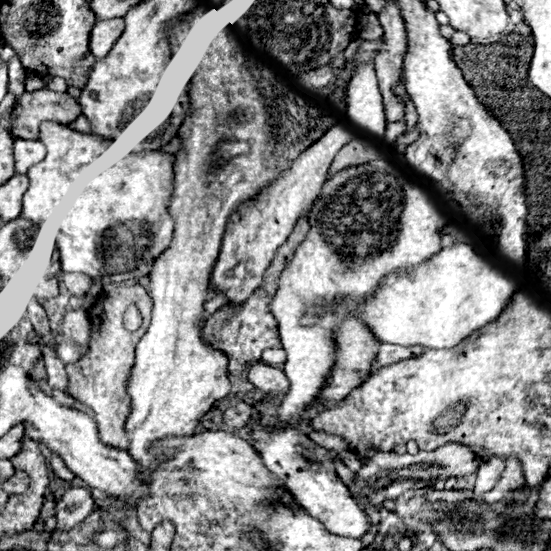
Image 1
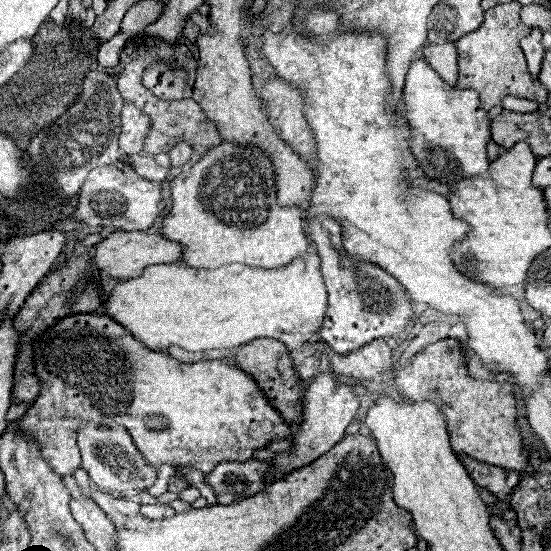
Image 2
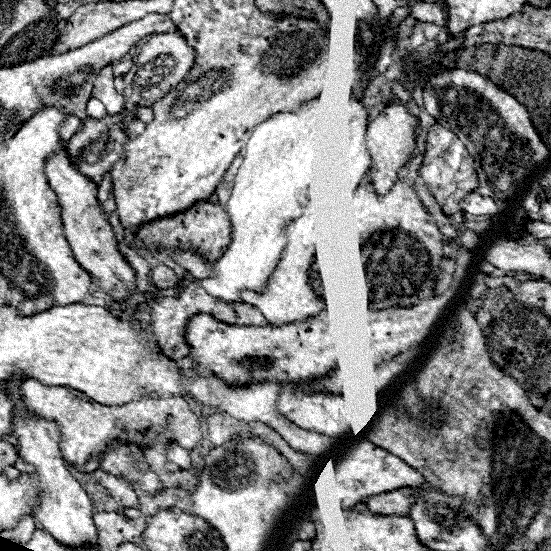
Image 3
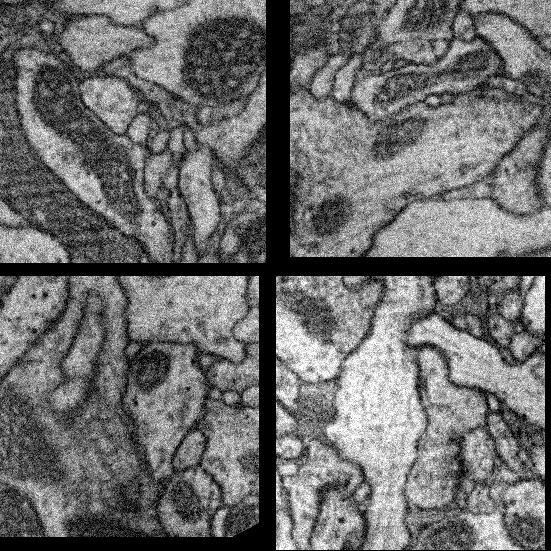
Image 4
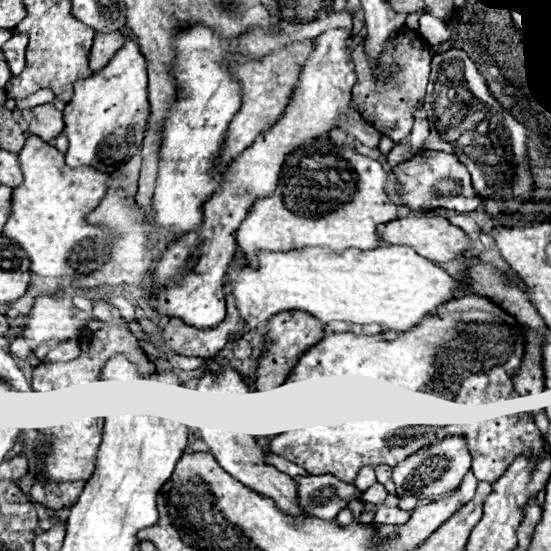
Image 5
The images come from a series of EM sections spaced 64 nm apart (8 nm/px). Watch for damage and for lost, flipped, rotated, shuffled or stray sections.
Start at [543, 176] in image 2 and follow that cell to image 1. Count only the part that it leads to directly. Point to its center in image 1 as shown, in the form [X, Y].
[29, 153]

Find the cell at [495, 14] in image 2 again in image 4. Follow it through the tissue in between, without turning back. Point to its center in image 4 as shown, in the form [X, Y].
[240, 454]

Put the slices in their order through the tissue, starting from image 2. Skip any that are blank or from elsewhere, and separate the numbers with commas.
2, 5, 3, 4, 1

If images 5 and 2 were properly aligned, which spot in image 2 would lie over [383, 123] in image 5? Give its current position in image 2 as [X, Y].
[167, 135]

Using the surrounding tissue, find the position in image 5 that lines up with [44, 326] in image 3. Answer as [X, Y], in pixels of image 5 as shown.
[148, 477]

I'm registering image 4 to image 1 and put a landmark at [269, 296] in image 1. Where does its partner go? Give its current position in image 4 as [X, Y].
[300, 525]

